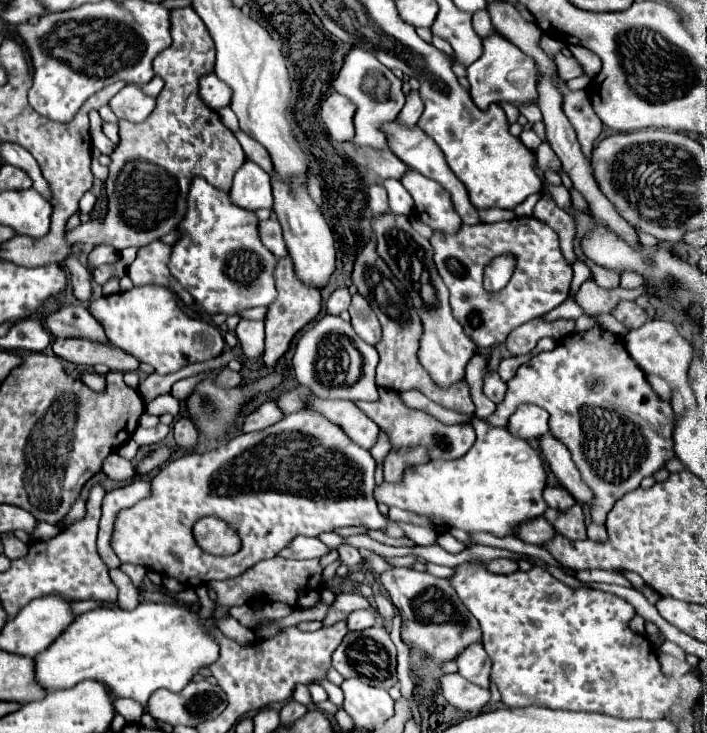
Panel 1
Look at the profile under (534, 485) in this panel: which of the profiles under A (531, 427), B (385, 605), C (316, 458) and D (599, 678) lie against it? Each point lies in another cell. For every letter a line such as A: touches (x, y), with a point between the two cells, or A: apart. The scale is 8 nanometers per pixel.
A: touches (515, 435)
B: apart
C: touches (373, 494)
D: apart

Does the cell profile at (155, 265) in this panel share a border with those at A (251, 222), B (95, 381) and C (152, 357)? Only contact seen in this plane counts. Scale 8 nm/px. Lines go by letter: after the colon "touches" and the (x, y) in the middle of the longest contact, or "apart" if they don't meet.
A: touches (180, 283)
B: apart
C: touches (170, 290)

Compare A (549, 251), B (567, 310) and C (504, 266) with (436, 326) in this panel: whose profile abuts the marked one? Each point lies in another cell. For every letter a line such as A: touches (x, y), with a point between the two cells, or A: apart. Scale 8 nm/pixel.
A: touches (453, 314)
B: apart
C: apart

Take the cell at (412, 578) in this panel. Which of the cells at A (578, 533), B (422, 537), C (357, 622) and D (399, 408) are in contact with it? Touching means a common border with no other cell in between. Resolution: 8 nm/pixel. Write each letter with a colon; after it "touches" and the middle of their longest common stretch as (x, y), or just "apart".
A: apart
B: apart
C: apart
D: apart

